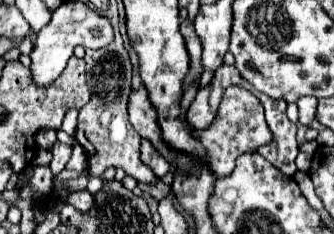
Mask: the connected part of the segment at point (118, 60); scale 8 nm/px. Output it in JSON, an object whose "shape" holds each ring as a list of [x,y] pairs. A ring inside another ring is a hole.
{"shape":[[[109,18],[115,30],[115,38],[111,44],[99,50],[87,50],[85,52],[85,64],[87,64],[87,86],[91,90],[91,100],[79,110],[79,122],[75,140],[85,148],[87,160],[89,160],[89,174],[101,176],[103,170],[109,166],[123,168],[129,176],[133,176],[137,182],[155,182],[155,174],[151,174],[151,168],[141,162],[139,158],[139,146],[141,136],[135,134],[135,128],[131,126],[127,118],[127,98],[131,94],[131,76],[133,66],[129,60],[129,52],[123,46],[117,18]]]}

